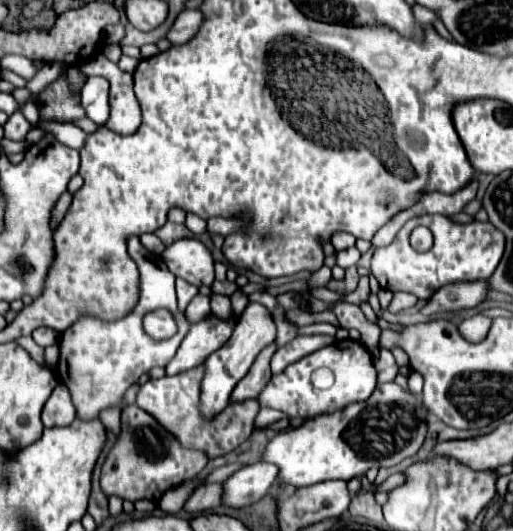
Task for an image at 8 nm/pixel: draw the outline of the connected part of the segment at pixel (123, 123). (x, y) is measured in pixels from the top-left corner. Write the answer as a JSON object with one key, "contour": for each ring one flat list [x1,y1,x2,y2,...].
{"contour":[[101,52,83,64,81,70,87,76,103,76,111,84,111,116,105,126,117,134,133,134,141,126,141,106,133,92,133,76,109,62]]}

